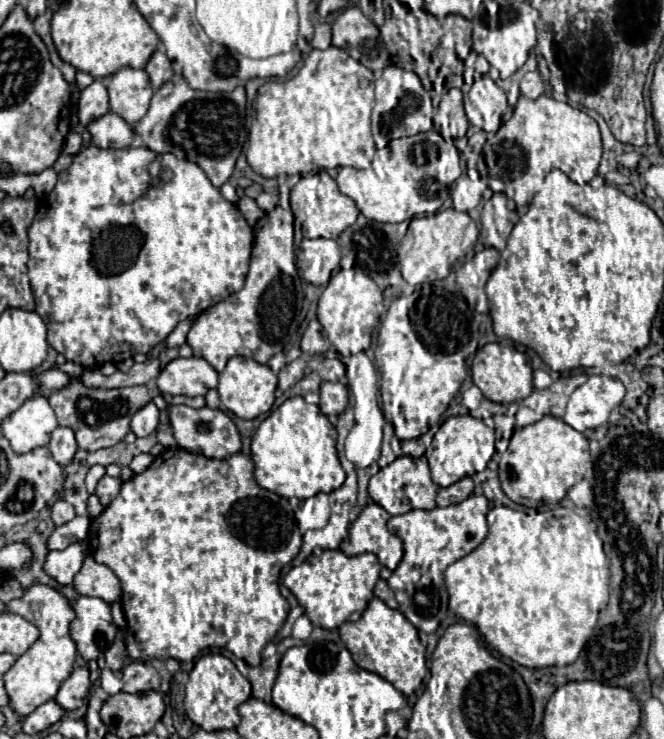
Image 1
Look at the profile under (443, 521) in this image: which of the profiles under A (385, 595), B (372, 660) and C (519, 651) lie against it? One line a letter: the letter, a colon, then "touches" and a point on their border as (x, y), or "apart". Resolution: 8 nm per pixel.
A: touches (393, 593)
B: touches (408, 620)
C: touches (463, 557)

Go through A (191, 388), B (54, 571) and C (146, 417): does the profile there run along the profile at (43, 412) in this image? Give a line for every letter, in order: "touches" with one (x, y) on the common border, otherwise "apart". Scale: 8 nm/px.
A: apart
B: apart
C: apart

